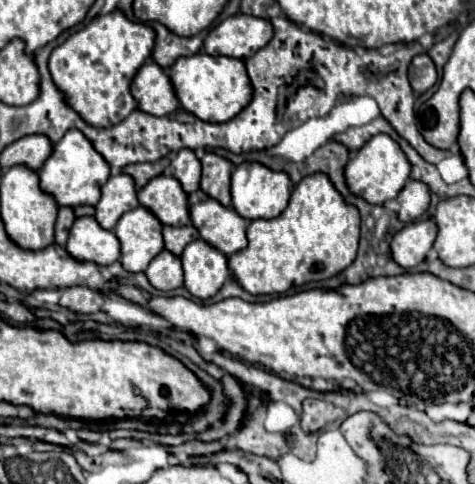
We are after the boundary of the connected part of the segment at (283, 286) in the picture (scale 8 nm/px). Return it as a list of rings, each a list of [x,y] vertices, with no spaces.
[[[314,173],[304,177],[292,189],[290,203],[282,211],[282,215],[268,221],[264,219],[252,221],[248,225],[246,237],[248,237],[248,247],[228,257],[228,267],[232,271],[232,277],[244,291],[252,295],[280,295],[304,283],[330,279],[340,271],[344,271],[354,261],[360,239],[360,213],[354,205],[346,205],[342,201],[340,193],[332,187],[330,179],[324,173]]]

